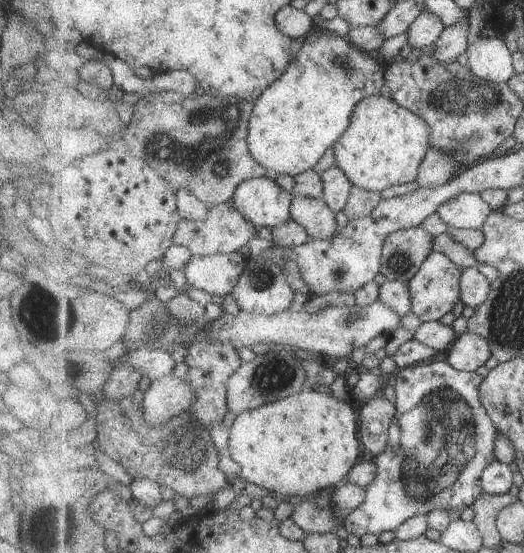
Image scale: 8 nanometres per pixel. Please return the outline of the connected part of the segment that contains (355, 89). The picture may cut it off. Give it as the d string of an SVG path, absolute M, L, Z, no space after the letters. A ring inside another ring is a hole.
M314 31L309 35L305 41L304 45L301 47L300 51L296 54L296 57L292 59L289 63L288 69L284 72L284 75L278 81L274 82L272 85L269 85L269 88L262 93L262 95L256 99L255 106L249 121L249 134L247 137L247 142L249 145L250 153L253 155L253 158L262 166L265 167L270 175L291 175L296 177L301 173L308 172L309 170L322 159L322 155L330 149L342 136L345 135L346 130L351 124L353 109L361 103L362 100L365 100L367 97L379 95L382 93L382 85L385 85L385 70L387 69L387 62L380 60L375 53L365 52L358 49L352 43L348 41L346 36L336 36L334 33L325 32L325 31Z

